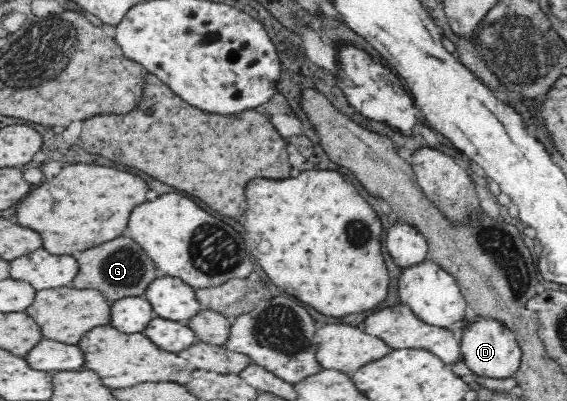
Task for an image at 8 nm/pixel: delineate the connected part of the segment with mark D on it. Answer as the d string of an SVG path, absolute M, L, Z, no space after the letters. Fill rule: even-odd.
M468 313L471 321L461 329L461 359L474 373L490 378L513 377L521 362L521 347L515 333L508 326L494 318L484 318Z

